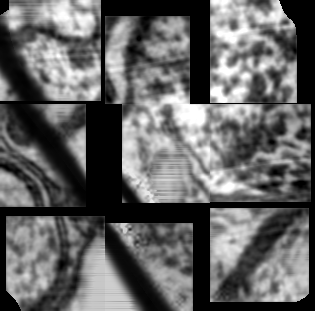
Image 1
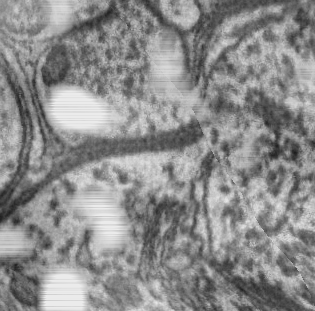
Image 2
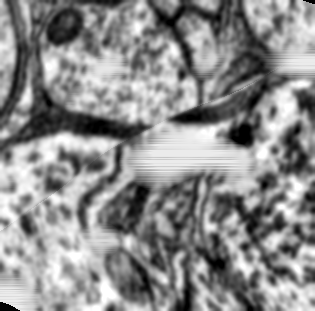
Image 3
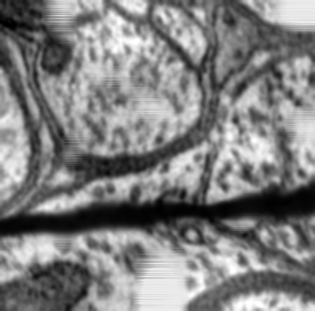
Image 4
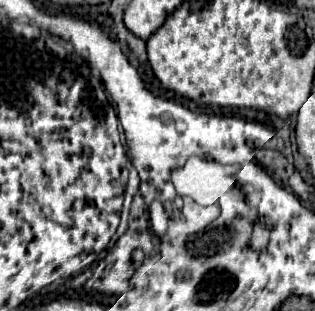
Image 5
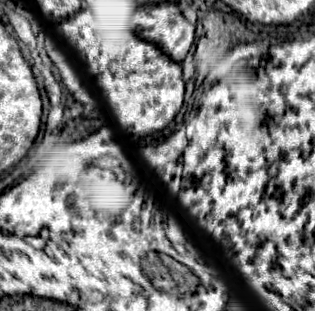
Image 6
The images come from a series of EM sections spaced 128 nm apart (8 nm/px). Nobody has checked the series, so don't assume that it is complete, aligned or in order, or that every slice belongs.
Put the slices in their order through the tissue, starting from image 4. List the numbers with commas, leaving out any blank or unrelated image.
4, 6, 3, 2, 1, 5

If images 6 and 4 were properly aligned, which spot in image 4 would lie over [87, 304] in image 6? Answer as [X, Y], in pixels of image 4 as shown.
[66, 297]

